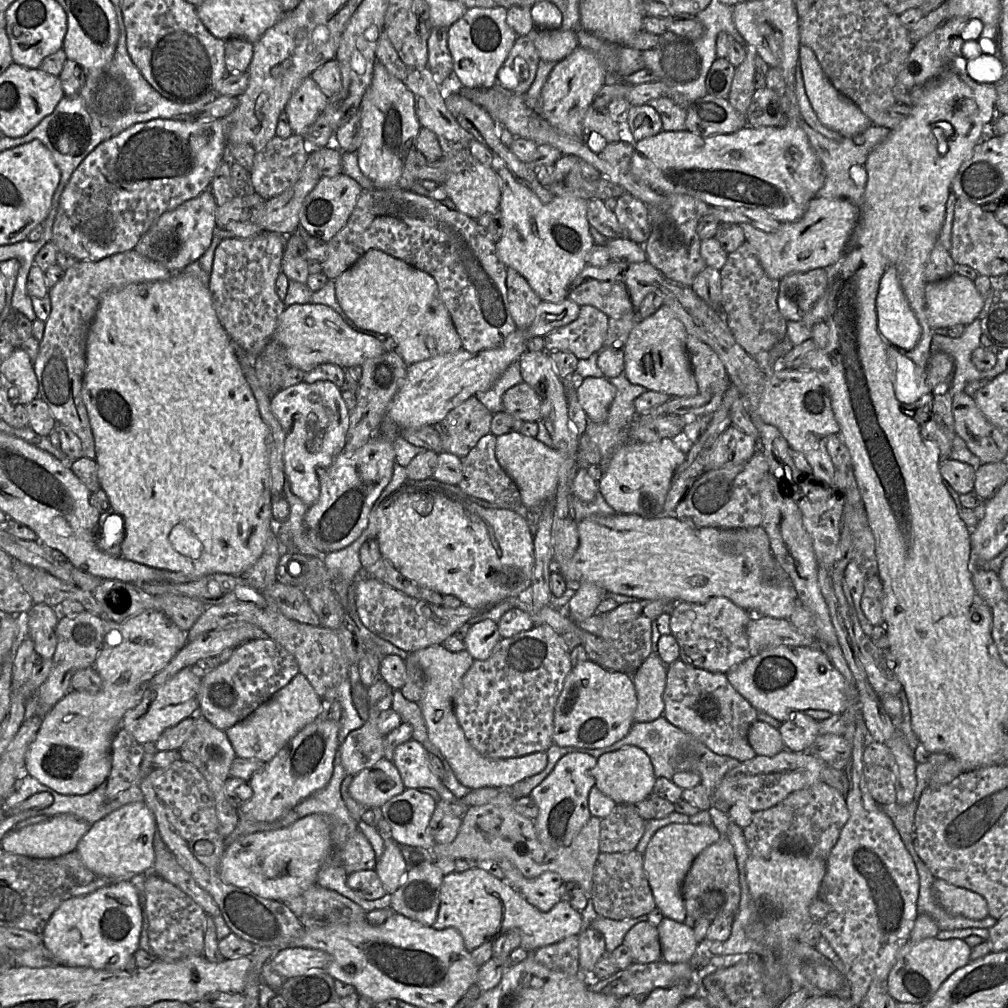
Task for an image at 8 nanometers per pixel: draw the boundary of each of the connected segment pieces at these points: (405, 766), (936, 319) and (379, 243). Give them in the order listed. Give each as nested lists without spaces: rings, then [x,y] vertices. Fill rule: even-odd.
[[[415,739],[396,747],[392,761],[397,767],[405,788],[433,788],[444,800],[457,800],[436,776],[430,765],[429,752]]]
[[[957,273],[926,285],[925,303],[928,324],[932,329],[949,328],[955,324],[968,325],[982,311],[985,296],[981,295],[972,280]]]
[[[364,189],[345,226],[329,241],[323,273],[336,280],[368,250],[381,250],[429,273],[437,282],[439,296],[448,310],[462,342],[462,349],[477,353],[497,348],[517,329],[507,297],[507,268],[500,261],[496,243],[482,234],[476,220],[456,209],[404,189]]]

